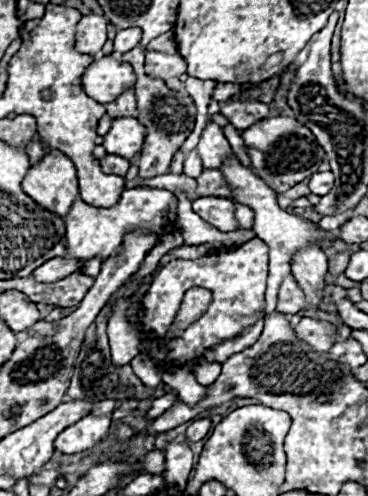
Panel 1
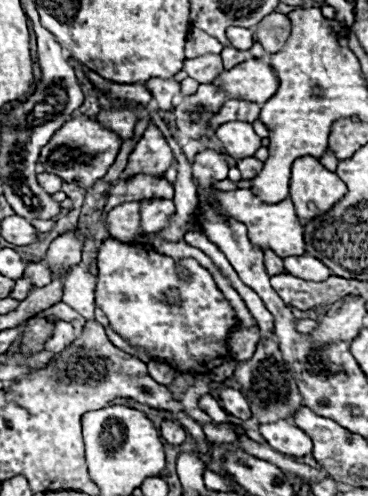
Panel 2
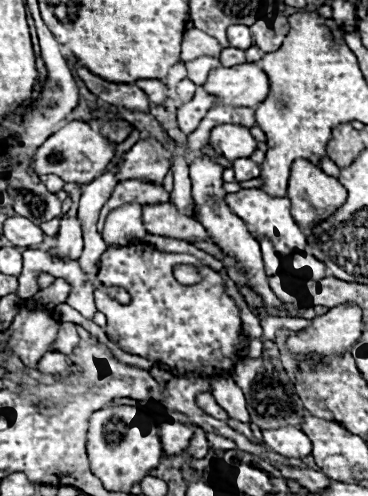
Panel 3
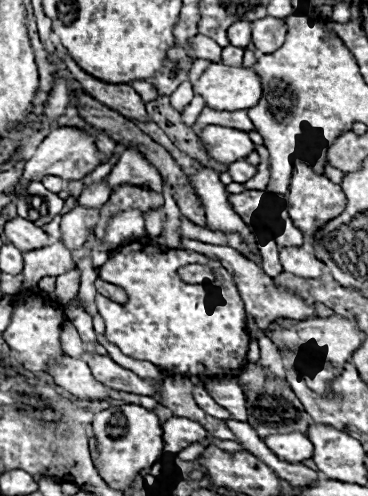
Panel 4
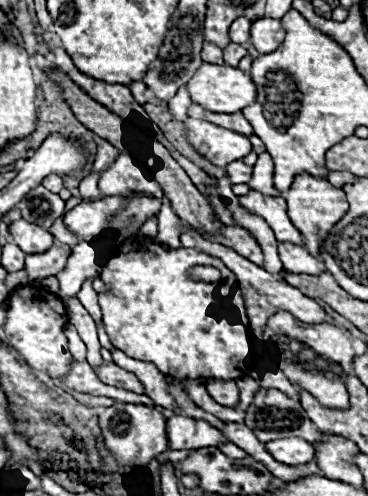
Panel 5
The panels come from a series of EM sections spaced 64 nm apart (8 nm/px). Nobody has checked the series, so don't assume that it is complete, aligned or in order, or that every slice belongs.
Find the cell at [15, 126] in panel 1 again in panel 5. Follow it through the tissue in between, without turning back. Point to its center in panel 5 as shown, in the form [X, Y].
[358, 155]

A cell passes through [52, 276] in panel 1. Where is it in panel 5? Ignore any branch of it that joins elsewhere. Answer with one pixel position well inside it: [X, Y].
[297, 260]

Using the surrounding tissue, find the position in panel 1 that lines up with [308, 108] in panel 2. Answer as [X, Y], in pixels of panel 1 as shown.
[59, 108]

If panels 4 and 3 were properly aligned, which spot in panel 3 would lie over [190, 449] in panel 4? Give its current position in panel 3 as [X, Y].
[190, 449]

